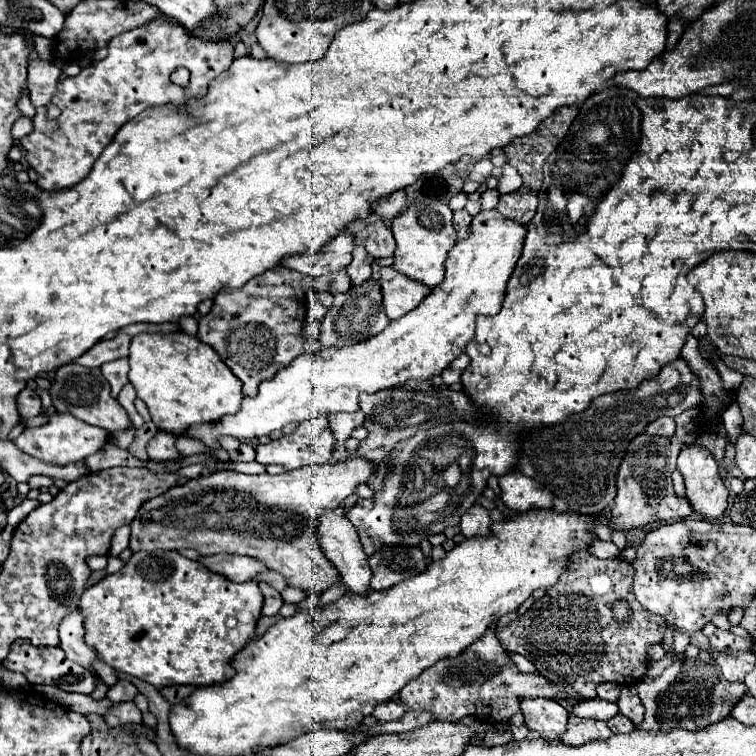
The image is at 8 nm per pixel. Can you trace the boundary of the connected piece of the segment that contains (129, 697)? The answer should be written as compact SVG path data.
M117 681L109 691L107 691L107 697L115 703L123 703L123 701L133 701L137 695L137 687L131 683L131 681Z

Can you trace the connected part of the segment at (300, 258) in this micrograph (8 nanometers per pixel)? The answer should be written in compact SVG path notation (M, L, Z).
M343 231L333 241L323 245L319 253L315 253L315 255L307 255L307 253L289 255L281 261L281 265L287 269L293 269L293 271L299 271L305 277L319 277L319 275L327 275L327 273L335 273L335 271L345 269L351 261L353 249L355 249L353 237L349 237L349 233Z

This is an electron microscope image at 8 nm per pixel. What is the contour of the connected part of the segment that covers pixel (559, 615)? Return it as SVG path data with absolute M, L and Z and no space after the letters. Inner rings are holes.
M581 553L553 589L525 615L497 631L497 639L507 651L525 655L537 669L569 669L569 677L549 679L577 701L593 699L597 685L605 681L635 685L647 671L647 645L663 643L667 625L635 601L633 575L633 565L623 559L597 559L591 553ZM619 599L635 601L635 619L629 625L617 625L611 617L611 603Z

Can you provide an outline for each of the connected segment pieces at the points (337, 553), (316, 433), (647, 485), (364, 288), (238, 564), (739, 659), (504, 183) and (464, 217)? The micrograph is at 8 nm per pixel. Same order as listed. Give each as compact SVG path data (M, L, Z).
M325 511L319 517L319 529L317 529L317 533L319 533L321 551L325 553L325 557L329 561L333 561L333 565L341 573L345 585L349 587L349 591L353 591L353 593L367 593L369 579L371 579L371 567L367 563L367 555L363 553L359 535L353 529L353 525L349 523L349 519L345 517L345 513L341 513L341 511Z
M327 415L303 421L293 435L283 435L267 445L257 445L257 461L263 465L279 463L287 469L299 469L313 463L327 463L331 459L333 435L329 431Z
M691 411L679 417L679 431L673 437L653 437L649 433L639 433L629 443L627 453L619 465L617 495L611 505L615 529L629 531L653 521L685 519L693 513L693 507L689 505L689 501L679 499L671 483L671 473L675 471L679 449L685 443L685 429L687 429L687 437L691 437L691 433L695 431L695 421L691 417Z
M369 279L359 287L351 287L349 293L337 295L333 299L333 307L321 319L319 341L323 347L345 347L381 333L387 325L389 325L389 319L385 317L385 311L381 305L381 287L377 281Z
M219 553L213 557L203 557L201 563L205 563L207 569L213 569L215 573L225 575L231 581L249 581L257 575L269 571L267 565L263 565L259 559L253 557L229 557L227 553Z
M713 651L713 657L717 659L723 675L727 681L731 683L741 683L745 679L745 675L753 669L755 665L755 655L749 653L749 651L743 651L743 653L735 653L735 655L723 655L723 653L717 653Z
M507 163L507 165L503 167L503 175L501 175L501 179L499 179L497 189L499 189L501 193L511 193L511 191L521 189L521 185L523 185L523 177L517 173L517 169L515 169L513 165Z
M461 209L461 211L455 211L455 213L453 213L453 223L455 223L455 229L457 229L457 237L459 237L459 239L469 237L471 215L469 215L465 209Z

